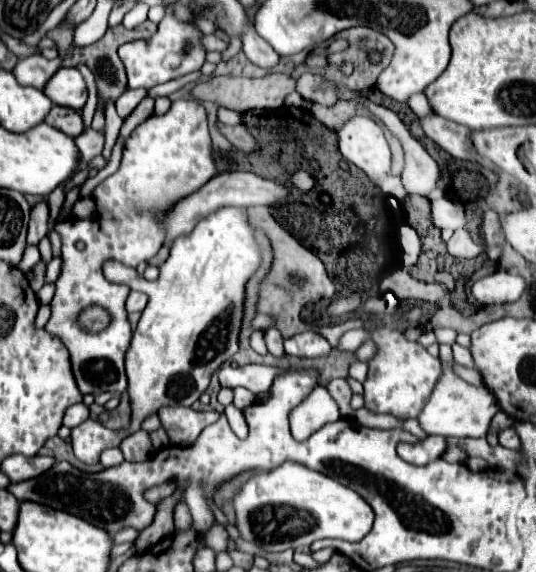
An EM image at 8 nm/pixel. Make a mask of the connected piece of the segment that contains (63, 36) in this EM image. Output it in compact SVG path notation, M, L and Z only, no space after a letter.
M146 19L144 23L140 23L138 27L134 27L134 29L126 29L126 27L120 23L120 25L116 25L116 27L108 27L106 35L104 35L98 43L88 45L88 47L76 47L76 45L74 45L74 27L68 25L66 21L60 21L56 29L48 31L48 37L56 43L56 47L58 47L58 57L62 59L62 65L64 65L64 67L66 67L66 65L72 65L72 67L76 67L76 65L86 65L86 67L94 73L96 87L98 87L98 99L106 105L108 101L116 101L116 99L126 91L126 87L128 87L128 79L126 79L124 65L122 65L122 61L120 61L120 57L118 57L118 53L116 53L118 47L124 45L124 43L128 43L128 41L150 39L154 33L156 33L156 23L152 23L152 21L148 21L148 19Z

